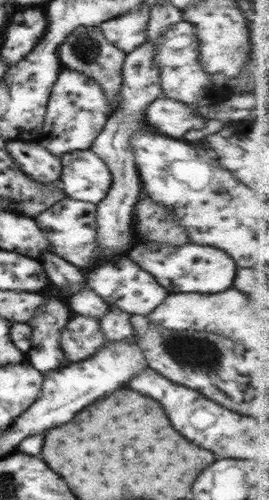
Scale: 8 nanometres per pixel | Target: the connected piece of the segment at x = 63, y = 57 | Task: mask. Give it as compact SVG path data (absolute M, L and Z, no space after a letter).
M87 25L74 28L73 32L70 32L58 46L58 57L62 68L90 75L95 82L98 82L106 99L110 102L111 114L120 108L120 88L123 80L122 66L126 55L124 50L117 48L104 37L99 27Z

